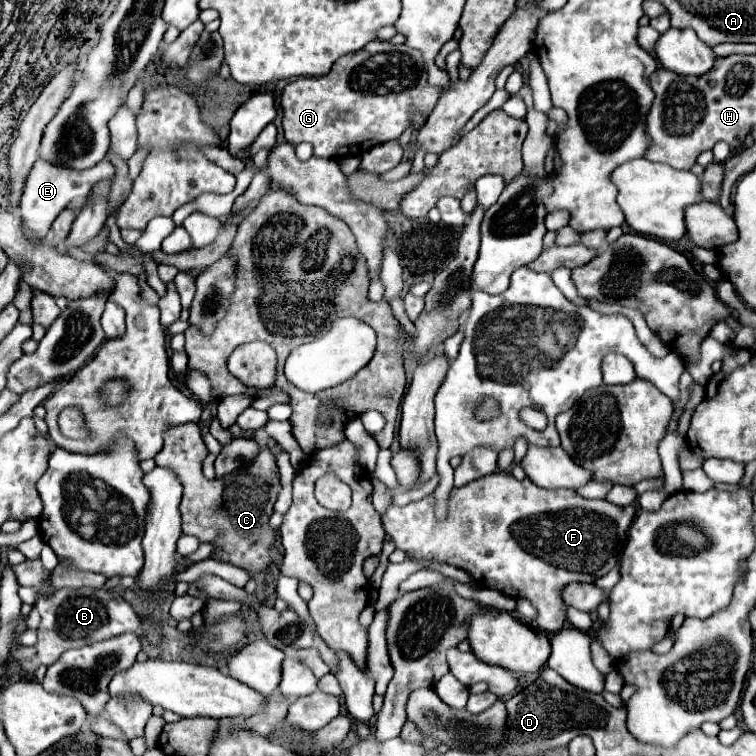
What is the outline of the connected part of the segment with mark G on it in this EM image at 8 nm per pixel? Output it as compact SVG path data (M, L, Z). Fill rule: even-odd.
M373 40L365 48L341 56L327 76L289 82L281 94L281 124L289 144L309 142L315 148L315 156L359 156L377 144L399 138L409 126L407 108L411 104L421 104L421 112L429 114L437 100L439 90L427 84L423 58L417 50L405 48L405 44ZM377 88L405 90L379 94Z

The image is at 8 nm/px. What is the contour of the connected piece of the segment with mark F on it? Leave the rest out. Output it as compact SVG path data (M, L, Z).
M493 472L461 488L453 488L449 494L448 515L443 521L435 516L433 494L407 506L391 506L381 520L385 532L393 538L399 550L457 566L483 588L493 588L513 598L529 598L539 612L537 626L547 634L555 634L567 622L567 606L561 600L561 588L569 582L595 582L617 566L635 512L635 506L613 506L607 500L585 500L573 490L545 490L527 478L519 482L507 472Z

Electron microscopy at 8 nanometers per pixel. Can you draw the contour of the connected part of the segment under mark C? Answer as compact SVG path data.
M189 422L165 432L163 450L155 456L157 466L177 472L183 484L183 500L179 512L183 518L183 534L193 534L201 542L213 542L215 550L211 558L229 562L249 572L261 572L269 566L269 546L275 540L275 530L267 526L273 514L273 504L281 492L281 476L275 464L275 454L261 448L259 454L245 470L235 470L223 478L207 480L201 472L203 438L199 426Z

